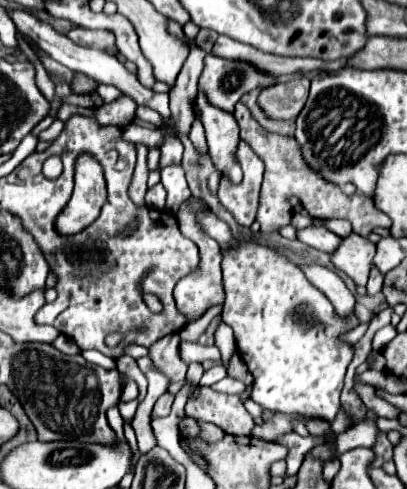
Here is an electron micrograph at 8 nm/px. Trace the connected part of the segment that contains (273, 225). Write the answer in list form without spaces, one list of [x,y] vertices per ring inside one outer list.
[[[236,104],[234,116],[240,126],[240,138],[246,140],[250,144],[250,148],[266,164],[264,184],[262,184],[262,192],[260,192],[260,204],[258,204],[258,214],[256,214],[256,220],[260,222],[262,232],[278,234],[280,224],[288,224],[292,220],[292,206],[290,206],[292,196],[302,200],[302,206],[308,210],[310,216],[318,216],[320,220],[344,218],[352,224],[354,232],[360,236],[370,234],[372,228],[376,228],[376,226],[390,228],[390,218],[382,210],[378,210],[372,200],[368,200],[362,194],[346,196],[340,190],[340,186],[320,180],[320,176],[316,176],[316,172],[312,172],[304,164],[304,158],[300,156],[300,150],[298,150],[298,144],[294,138],[286,138],[286,136],[278,136],[278,134],[270,134],[270,132],[262,130],[258,126],[258,122],[252,120],[252,116],[244,104]]]

